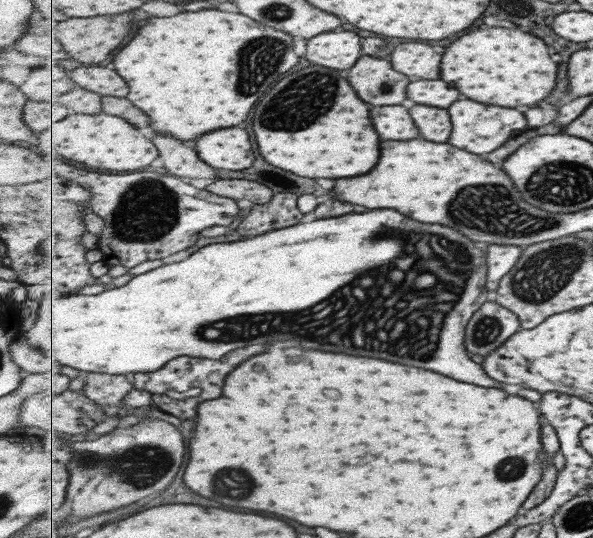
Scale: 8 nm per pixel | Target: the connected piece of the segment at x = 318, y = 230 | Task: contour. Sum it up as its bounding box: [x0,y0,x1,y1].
[24,209,501,387]

